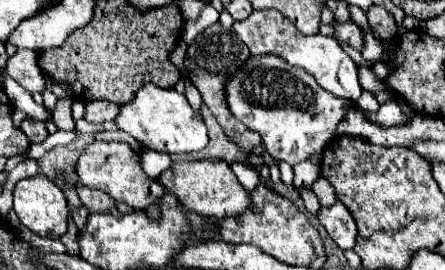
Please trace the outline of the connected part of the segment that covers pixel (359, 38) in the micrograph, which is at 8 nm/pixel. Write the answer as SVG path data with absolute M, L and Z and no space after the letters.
M333 21L331 25L335 27L335 39L337 39L337 41L349 43L349 45L351 45L353 49L357 49L357 51L363 49L363 33L361 33L361 29L359 29L355 23L351 23L351 21L347 21L347 23L337 23L337 21Z

